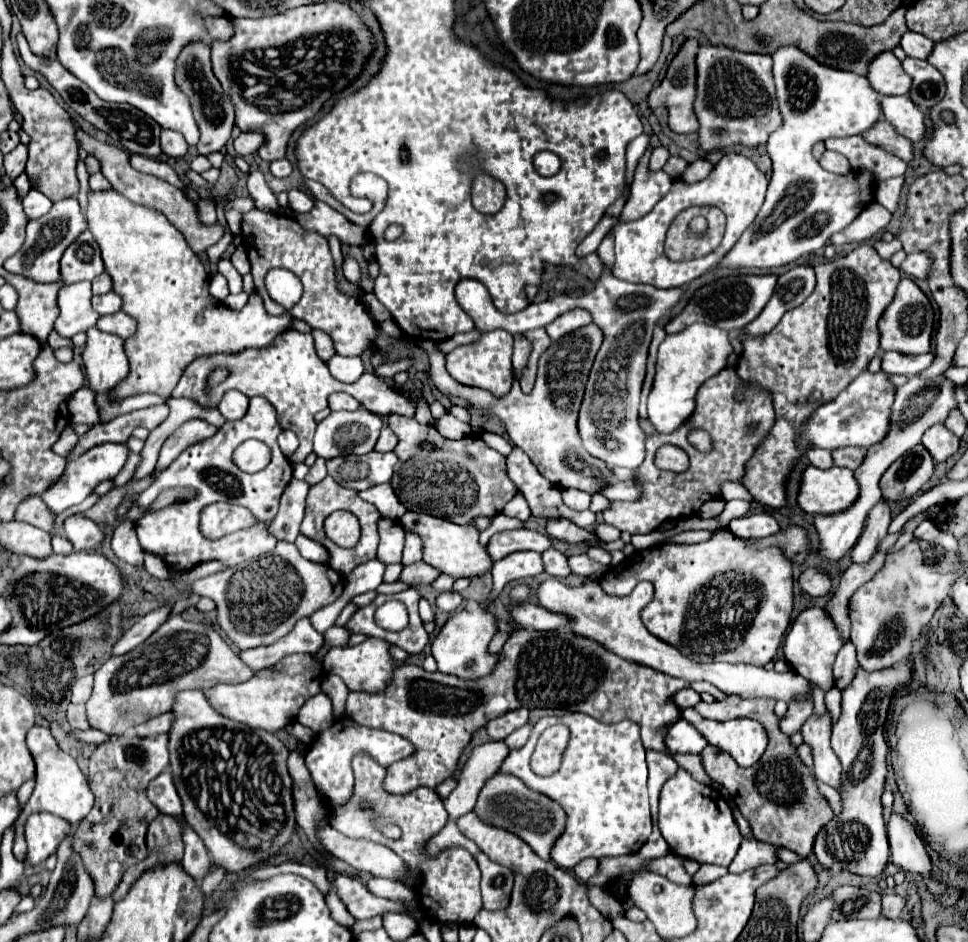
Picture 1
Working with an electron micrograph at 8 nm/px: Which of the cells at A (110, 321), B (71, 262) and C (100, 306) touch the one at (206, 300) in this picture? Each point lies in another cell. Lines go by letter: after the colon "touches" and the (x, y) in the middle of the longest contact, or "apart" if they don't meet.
A: touches (134, 320)
B: touches (98, 246)
C: touches (120, 298)

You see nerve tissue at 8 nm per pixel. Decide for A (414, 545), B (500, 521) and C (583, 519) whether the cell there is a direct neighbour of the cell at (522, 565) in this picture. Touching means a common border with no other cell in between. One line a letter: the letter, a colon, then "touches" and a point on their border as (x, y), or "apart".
A: apart
B: apart
C: apart

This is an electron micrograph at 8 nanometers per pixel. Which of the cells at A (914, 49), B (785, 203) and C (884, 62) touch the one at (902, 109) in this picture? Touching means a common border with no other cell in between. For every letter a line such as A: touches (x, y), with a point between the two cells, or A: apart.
A: apart
B: touches (880, 104)
C: touches (894, 94)

